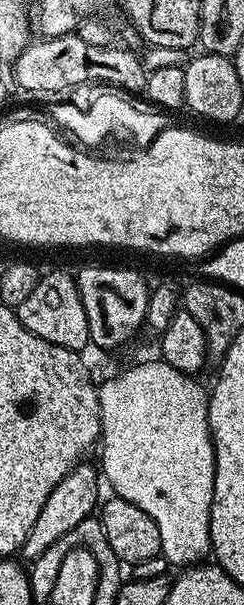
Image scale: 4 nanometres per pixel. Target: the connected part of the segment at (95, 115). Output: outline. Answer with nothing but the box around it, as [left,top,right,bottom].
[51,94,166,150]

